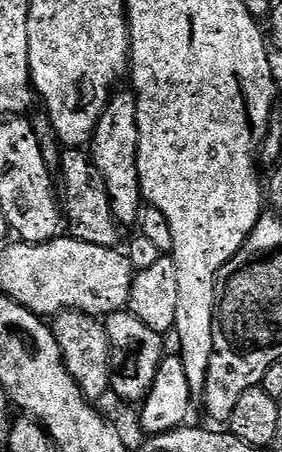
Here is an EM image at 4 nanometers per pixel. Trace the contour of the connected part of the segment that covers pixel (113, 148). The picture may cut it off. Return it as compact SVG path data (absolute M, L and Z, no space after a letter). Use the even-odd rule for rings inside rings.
M118 91L111 96L106 109L100 115L94 128L94 139L88 146L88 152L96 167L104 175L108 187L108 199L112 203L112 215L119 226L137 226L138 216L144 204L140 191L138 174L138 124L136 123L136 99L133 92Z

